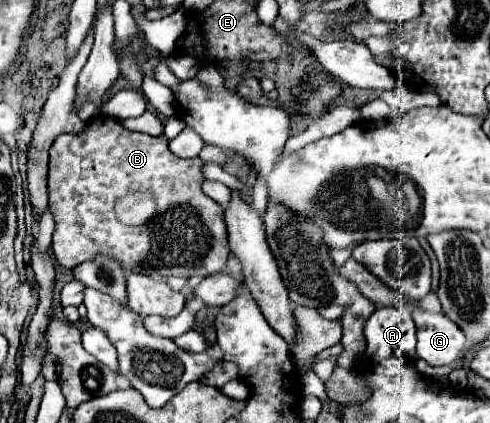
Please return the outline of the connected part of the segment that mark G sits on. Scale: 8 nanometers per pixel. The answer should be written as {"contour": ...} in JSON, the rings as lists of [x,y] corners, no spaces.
{"contour":[[[410,306],[418,328],[418,358],[432,366],[454,364],[466,346],[462,328],[442,312],[426,312],[420,306]]]}

